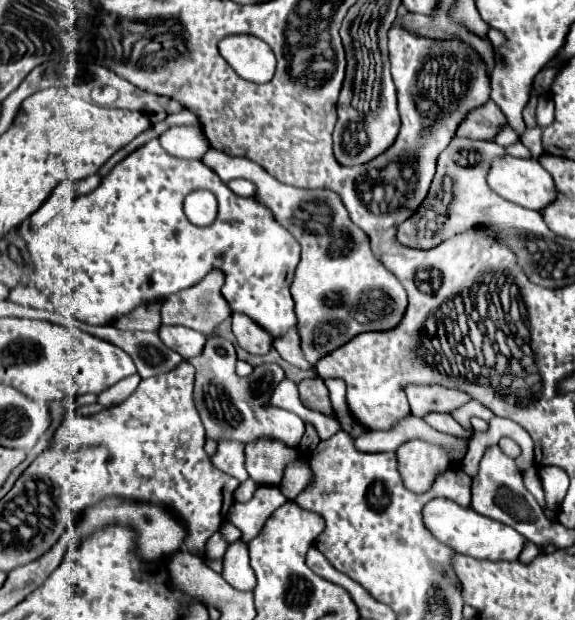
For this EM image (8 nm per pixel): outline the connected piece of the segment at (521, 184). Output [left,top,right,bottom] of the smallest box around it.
[487,154,555,210]

